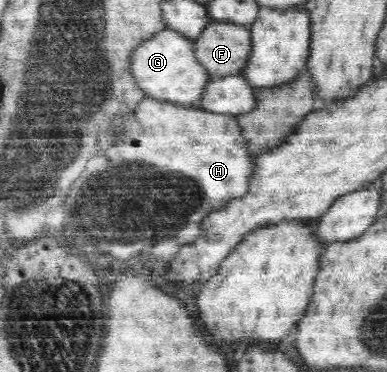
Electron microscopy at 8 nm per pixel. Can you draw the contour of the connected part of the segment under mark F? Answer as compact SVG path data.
M210 21L199 34L199 38L193 40L196 60L203 66L211 77L223 75L240 75L240 70L248 56L248 50L251 48L251 33L248 32L246 25L237 25L229 22Z

